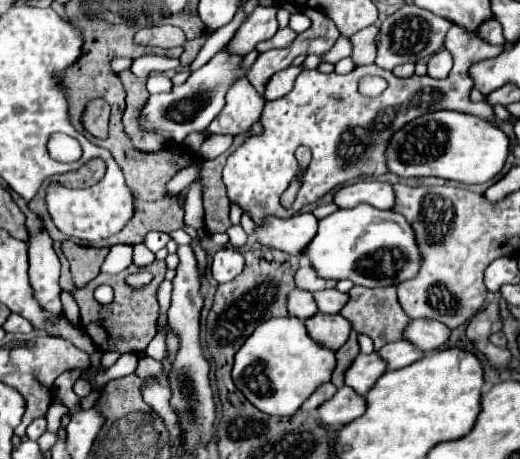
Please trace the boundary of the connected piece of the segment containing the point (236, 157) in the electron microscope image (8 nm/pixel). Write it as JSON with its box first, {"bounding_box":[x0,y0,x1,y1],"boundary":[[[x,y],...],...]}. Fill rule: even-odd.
{"bounding_box":[224,25,502,225],"boundary":[[[454,25],[444,47],[454,55],[454,67],[444,81],[430,77],[412,75],[408,79],[398,79],[392,71],[380,69],[378,65],[356,67],[348,75],[320,73],[318,69],[306,69],[298,75],[294,89],[276,99],[268,101],[262,111],[262,135],[248,137],[242,147],[238,147],[224,167],[224,185],[228,189],[230,203],[236,203],[256,225],[262,225],[266,217],[288,219],[300,211],[300,207],[318,201],[328,191],[358,179],[358,177],[382,177],[386,175],[386,147],[396,131],[400,131],[412,119],[440,109],[454,109],[462,113],[478,115],[490,121],[492,107],[486,103],[472,103],[468,93],[472,89],[470,67],[476,61],[490,59],[502,53],[502,47],[490,45],[476,35],[460,31]],[[364,75],[382,75],[388,81],[388,89],[378,97],[364,97],[358,93],[358,79]],[[354,129],[368,129],[368,137],[356,137]],[[366,139],[366,141],[364,141]],[[370,139],[370,141],[368,141]],[[298,145],[308,145],[312,151],[312,161],[306,169],[300,169],[294,151]],[[292,179],[300,179],[300,191],[296,203],[290,209],[280,205],[280,195],[288,189]]]}

